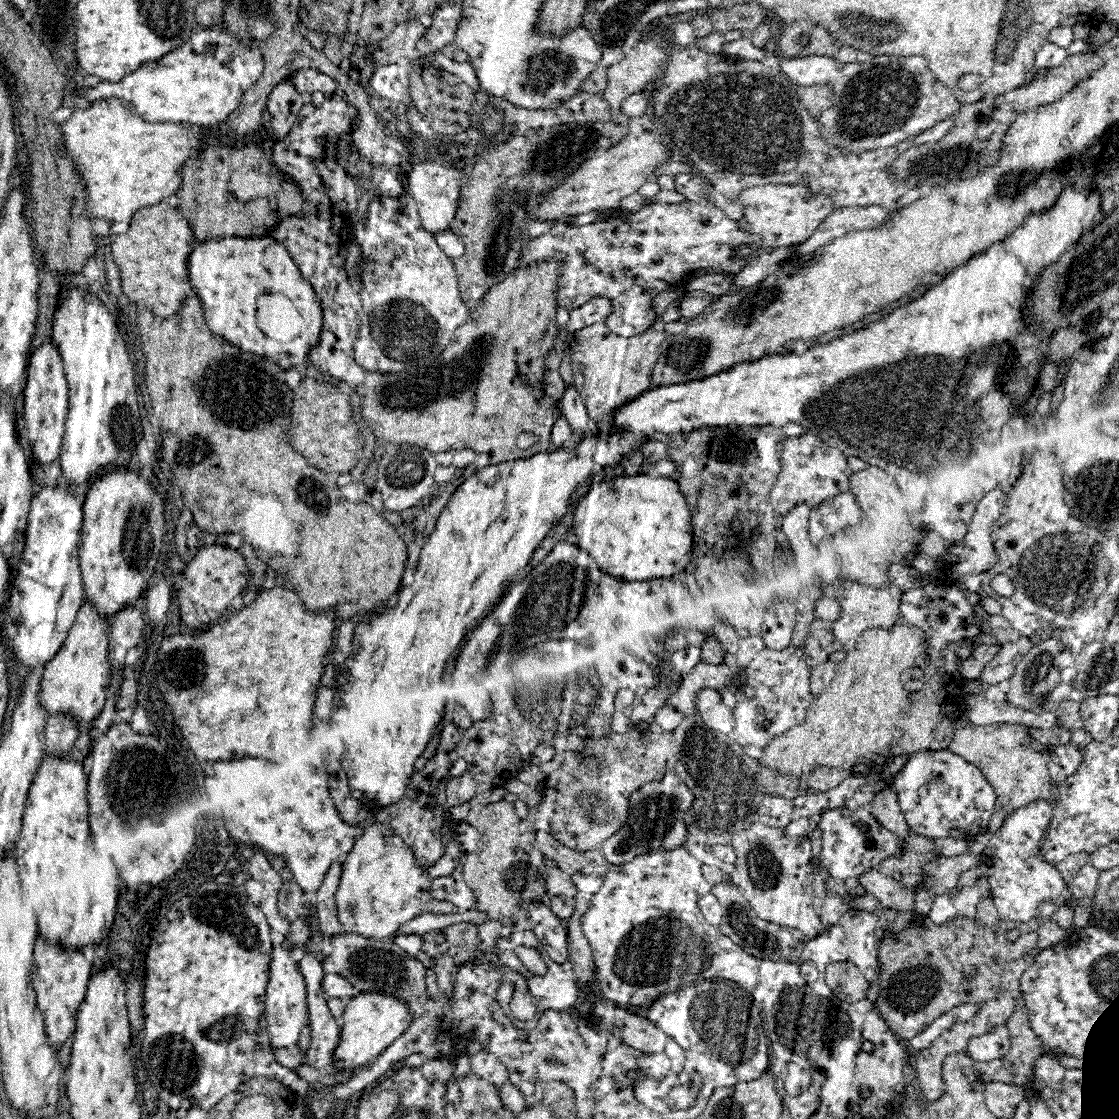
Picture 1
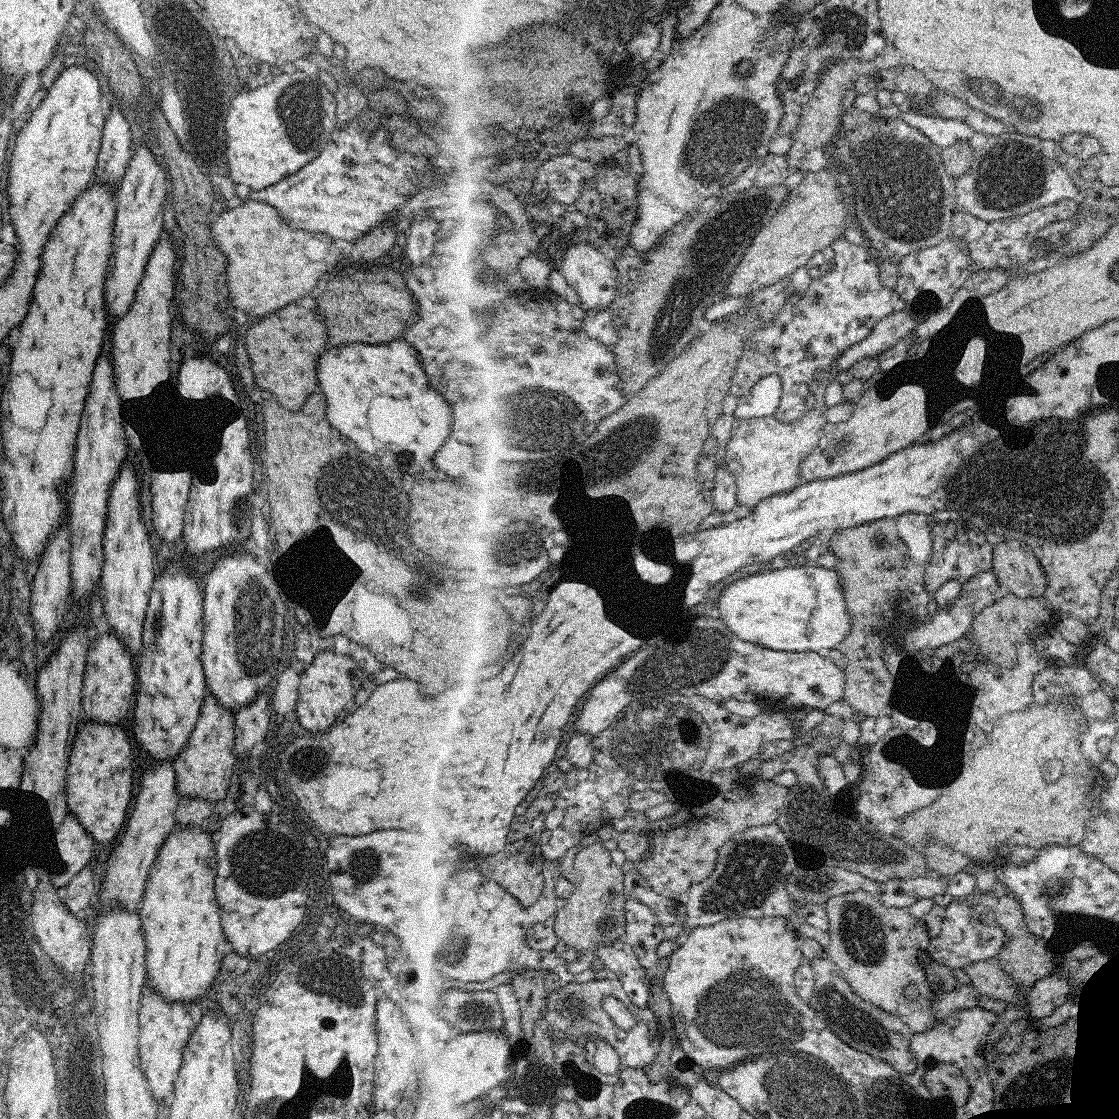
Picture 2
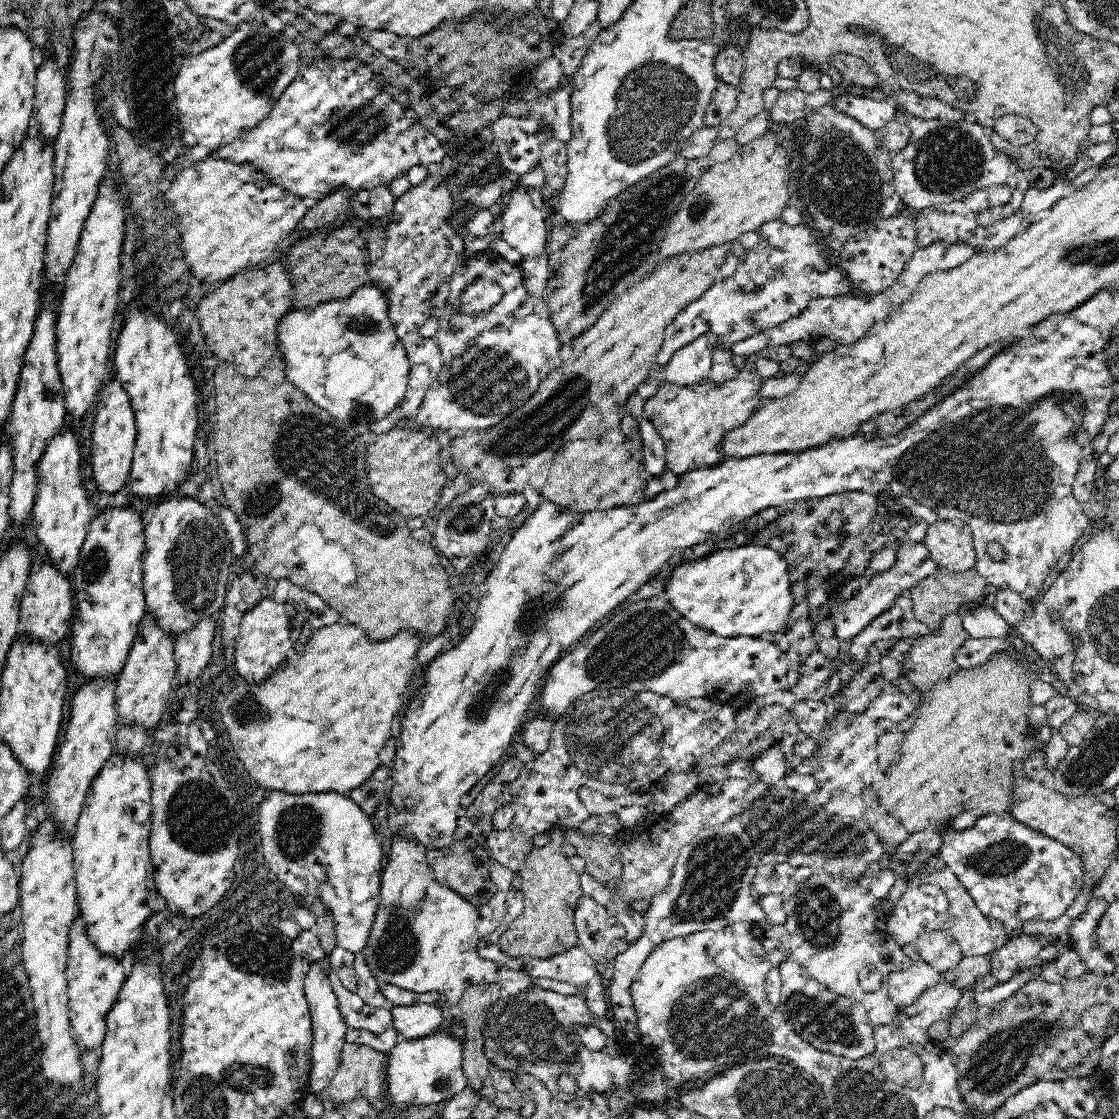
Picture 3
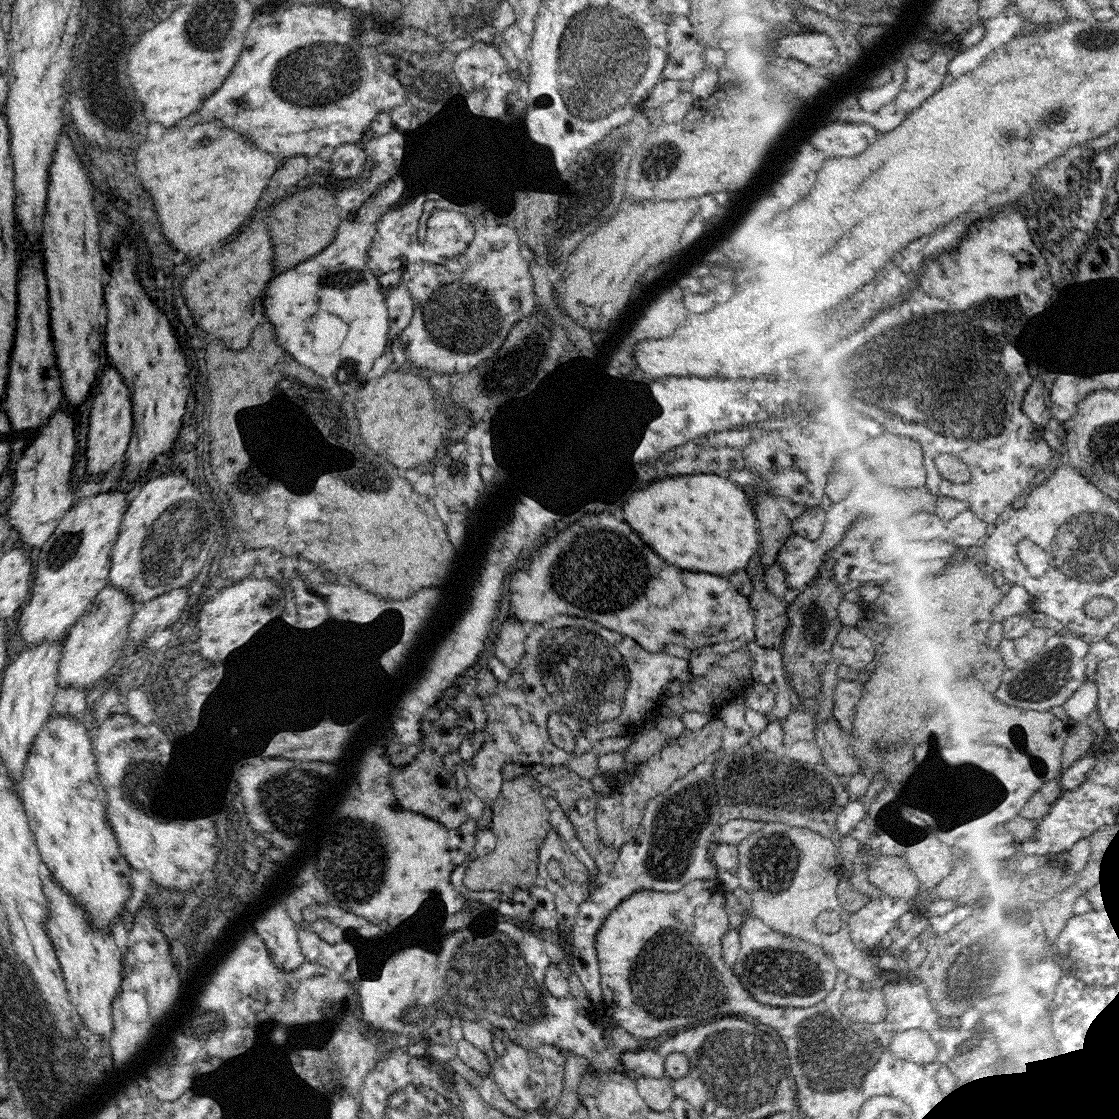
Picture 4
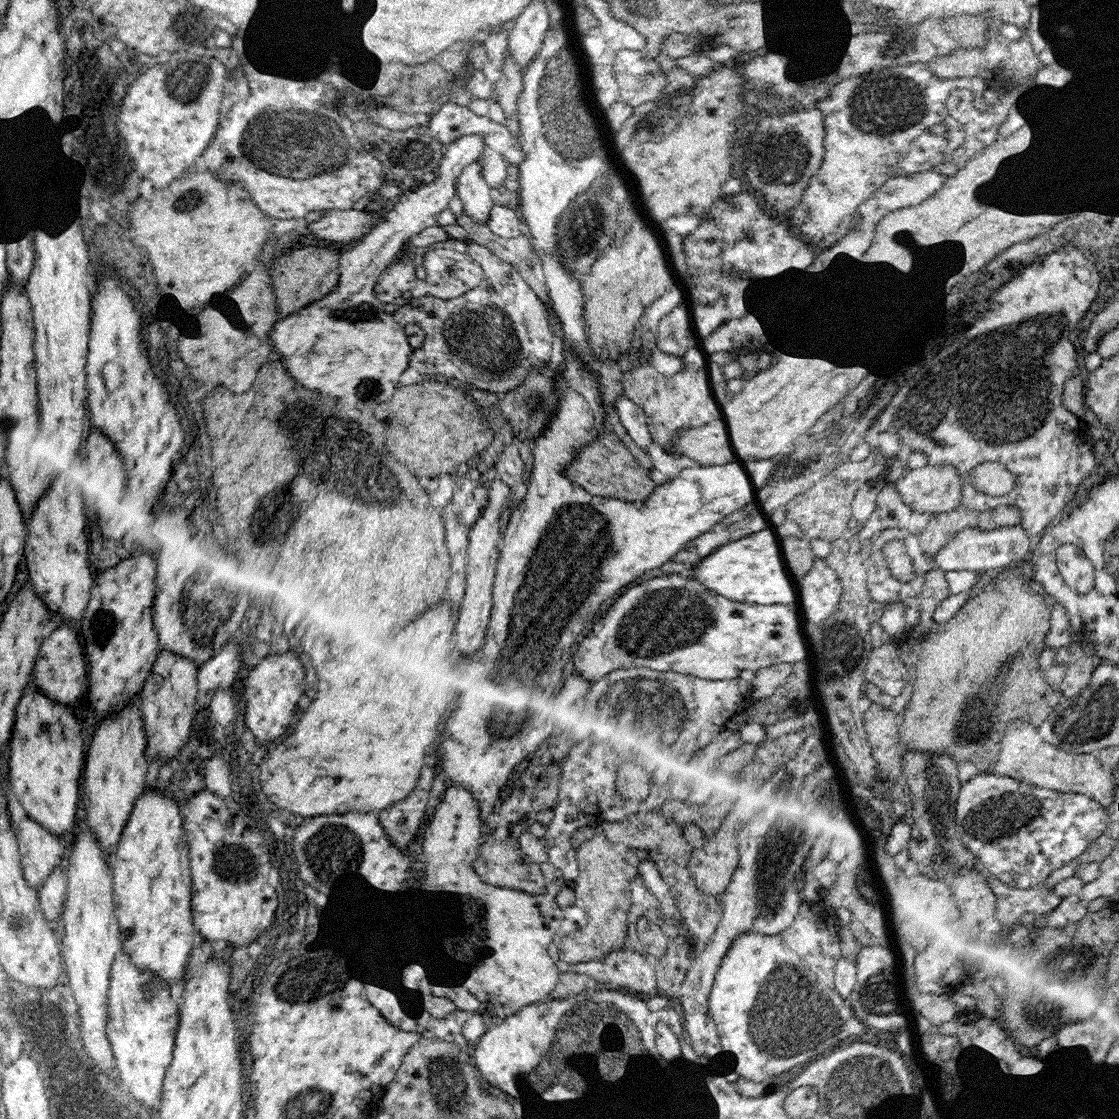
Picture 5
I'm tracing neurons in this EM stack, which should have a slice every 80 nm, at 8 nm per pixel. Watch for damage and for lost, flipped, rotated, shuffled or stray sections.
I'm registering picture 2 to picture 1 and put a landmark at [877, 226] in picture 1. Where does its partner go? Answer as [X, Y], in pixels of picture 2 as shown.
[1002, 298]

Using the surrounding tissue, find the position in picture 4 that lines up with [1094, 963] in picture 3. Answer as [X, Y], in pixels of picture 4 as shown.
[1051, 857]

